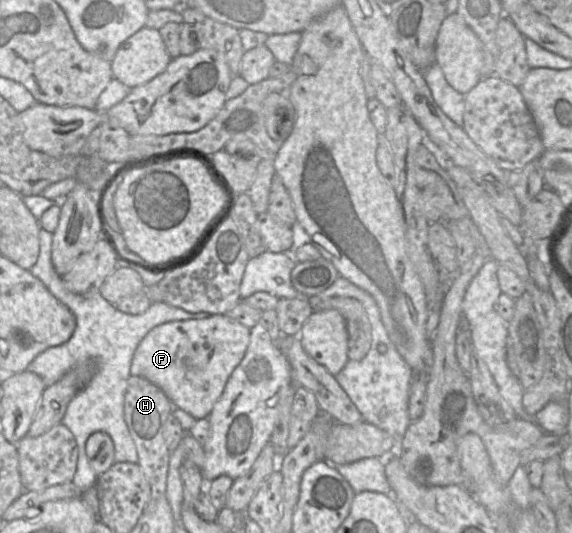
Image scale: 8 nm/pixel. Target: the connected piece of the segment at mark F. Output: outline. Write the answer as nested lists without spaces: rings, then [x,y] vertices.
[[[214,314],[205,319],[170,321],[151,329],[138,344],[132,358],[130,375],[141,376],[157,385],[172,402],[199,420],[207,418],[225,385],[242,361],[250,339],[250,329],[225,314]]]

